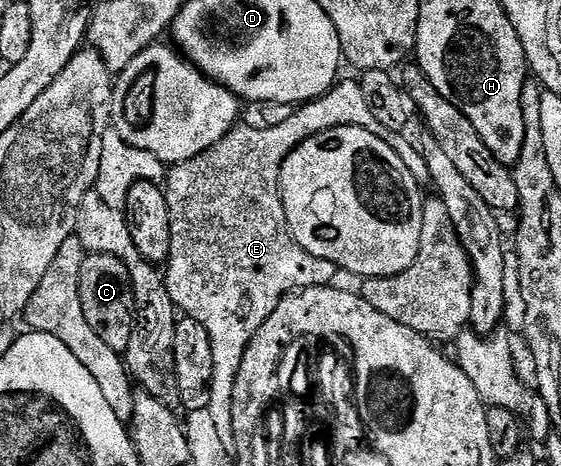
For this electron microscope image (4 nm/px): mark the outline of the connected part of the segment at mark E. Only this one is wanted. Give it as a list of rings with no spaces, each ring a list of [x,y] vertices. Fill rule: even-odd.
[[[341,79],[339,82],[333,84],[318,99],[309,100],[299,105],[296,113],[290,118],[286,118],[286,122],[282,122],[282,126],[270,126],[270,130],[254,130],[253,128],[237,126],[231,132],[224,135],[222,142],[210,146],[210,150],[206,150],[202,154],[198,154],[181,164],[173,164],[166,172],[166,195],[168,197],[168,205],[170,206],[170,254],[168,255],[166,265],[166,279],[170,298],[176,303],[177,309],[184,316],[194,318],[198,322],[203,322],[204,318],[198,314],[198,286],[206,286],[206,270],[220,270],[220,342],[210,342],[210,347],[214,350],[214,382],[210,390],[208,413],[210,414],[210,418],[214,418],[214,423],[218,434],[222,437],[222,442],[229,446],[232,446],[235,442],[234,428],[231,426],[231,396],[234,394],[235,379],[238,377],[238,370],[242,365],[243,354],[245,354],[248,347],[252,344],[252,339],[256,337],[256,331],[264,325],[266,318],[270,318],[270,314],[274,314],[278,302],[284,299],[285,296],[293,292],[298,292],[301,288],[323,288],[331,285],[337,269],[334,262],[326,262],[326,258],[314,258],[314,254],[310,254],[302,246],[298,246],[298,242],[292,236],[292,231],[288,228],[286,210],[282,202],[282,194],[280,193],[280,171],[286,162],[286,158],[306,138],[317,136],[319,132],[325,132],[328,128],[337,128],[338,126],[358,126],[359,128],[370,130],[370,134],[382,138],[382,142],[386,142],[386,146],[390,146],[394,150],[394,154],[398,154],[398,158],[402,158],[402,162],[406,162],[406,170],[410,170],[410,174],[414,174],[414,178],[421,186],[431,185],[432,182],[430,169],[426,167],[426,158],[420,153],[420,149],[416,147],[415,143],[409,137],[407,140],[407,135],[404,132],[389,130],[388,127],[382,126],[382,122],[378,122],[378,118],[374,118],[374,114],[370,111],[370,106],[366,103],[365,96],[362,95],[359,83],[355,79],[343,80]]]

